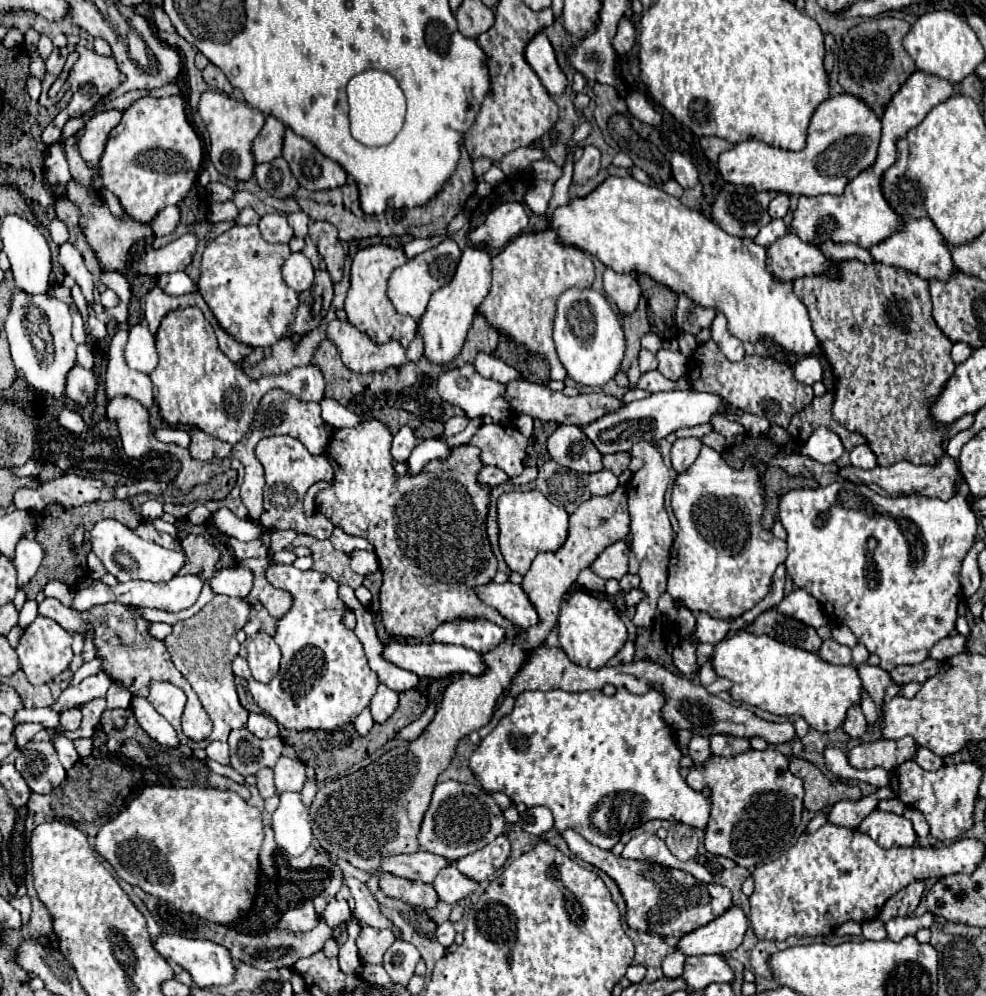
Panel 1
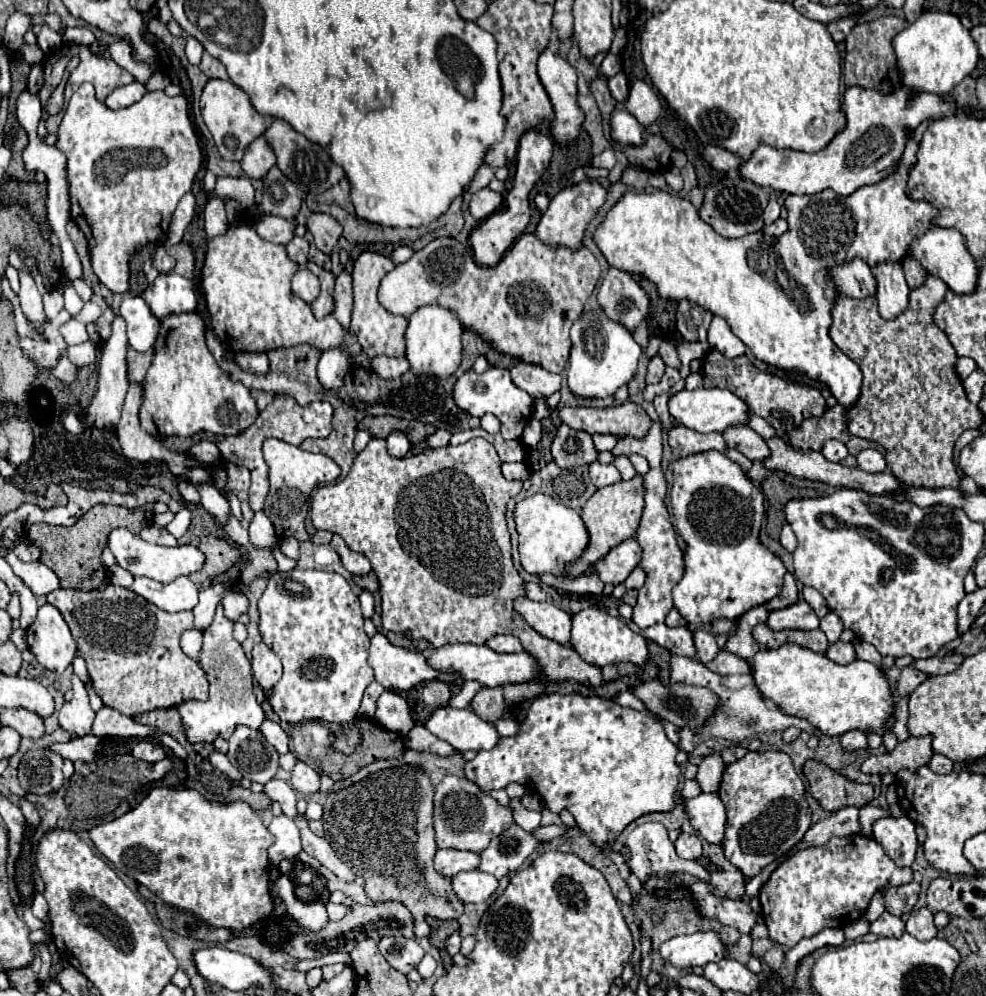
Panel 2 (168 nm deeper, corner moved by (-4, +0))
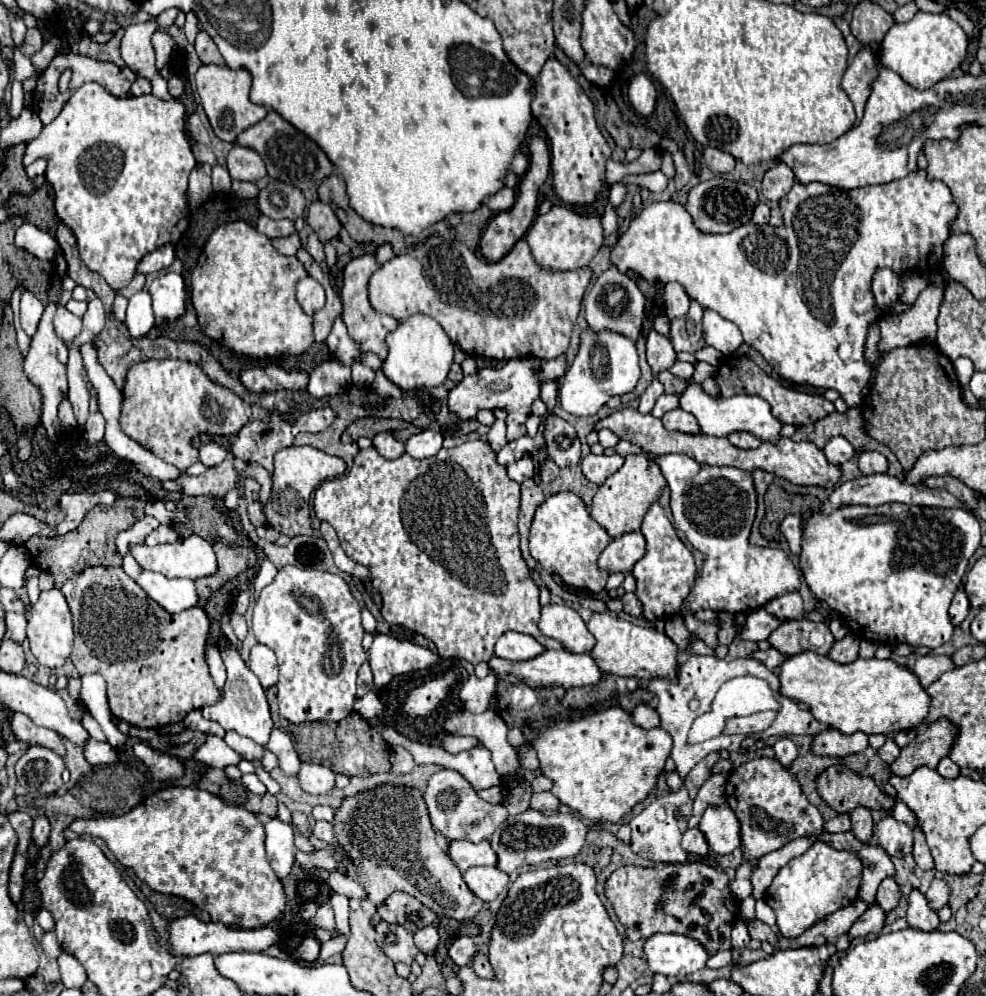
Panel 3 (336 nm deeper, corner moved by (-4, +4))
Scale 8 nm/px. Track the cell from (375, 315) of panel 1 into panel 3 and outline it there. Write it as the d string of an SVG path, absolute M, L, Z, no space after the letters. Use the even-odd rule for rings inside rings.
M362 255L358 259L352 259L342 273L342 289L340 289L340 297L344 303L344 311L342 311L342 321L346 323L348 335L356 341L360 351L372 351L376 353L380 359L386 357L386 345L384 345L384 337L396 329L396 321L388 315L380 315L372 309L370 301L368 301L368 277L378 269L380 265L376 263L374 255Z

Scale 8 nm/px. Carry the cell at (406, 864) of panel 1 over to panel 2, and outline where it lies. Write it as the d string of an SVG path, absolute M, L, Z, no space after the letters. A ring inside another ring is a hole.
M438 849L434 857L434 869L442 877L454 877L460 871L472 871L480 863L478 853L470 851L456 851L456 849Z

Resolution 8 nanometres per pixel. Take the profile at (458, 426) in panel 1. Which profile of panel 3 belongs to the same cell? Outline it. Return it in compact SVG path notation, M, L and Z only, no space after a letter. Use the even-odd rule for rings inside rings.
M422 431L406 441L406 453L414 459L434 457L442 449L442 435L434 431Z

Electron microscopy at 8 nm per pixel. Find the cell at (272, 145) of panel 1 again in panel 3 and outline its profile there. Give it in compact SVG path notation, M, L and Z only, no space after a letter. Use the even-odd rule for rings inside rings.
M234 145L226 159L226 169L232 177L232 181L260 181L266 175L264 161L252 153L252 149L244 149L240 145Z

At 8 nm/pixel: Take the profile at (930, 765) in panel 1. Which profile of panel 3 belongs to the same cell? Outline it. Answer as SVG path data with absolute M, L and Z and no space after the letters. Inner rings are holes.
M944 757L938 765L938 773L946 779L956 779L960 775L960 767L950 759L950 757Z

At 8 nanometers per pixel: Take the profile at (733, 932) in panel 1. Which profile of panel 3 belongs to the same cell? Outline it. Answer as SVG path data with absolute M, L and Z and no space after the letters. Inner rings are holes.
M656 933L644 941L648 969L668 979L680 979L702 969L708 957L708 951L698 941L676 933Z

